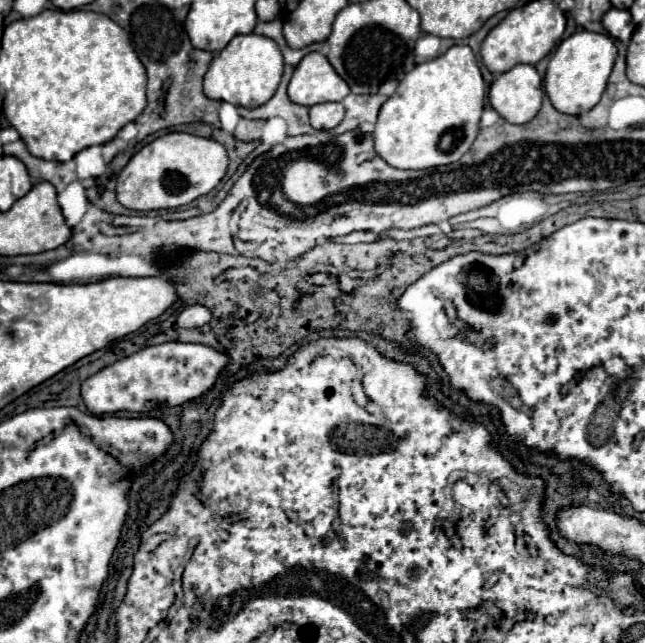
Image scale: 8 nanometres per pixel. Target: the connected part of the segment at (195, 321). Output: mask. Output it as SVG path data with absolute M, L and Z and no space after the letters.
M193 304L193 306L187 306L179 314L177 324L179 324L179 328L199 328L199 326L207 324L209 320L211 320L211 310L201 304Z

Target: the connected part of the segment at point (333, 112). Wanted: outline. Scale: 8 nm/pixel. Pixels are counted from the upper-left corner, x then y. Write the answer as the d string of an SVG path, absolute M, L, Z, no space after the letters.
M325 102L311 106L311 126L315 130L333 130L345 116L341 102Z

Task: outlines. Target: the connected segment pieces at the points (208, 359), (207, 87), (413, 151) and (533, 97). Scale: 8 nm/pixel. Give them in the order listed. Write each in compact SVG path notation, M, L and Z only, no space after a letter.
M167 342L147 346L115 364L99 370L81 384L81 398L91 414L113 412L151 412L163 406L179 406L203 396L213 388L219 372L229 362L225 352L217 352L203 344Z
M245 34L235 36L211 62L205 80L203 90L213 100L225 100L229 104L239 104L243 108L257 108L273 96L283 76L283 56L279 46L269 40L267 36L259 34Z
M455 44L439 58L417 64L411 72L405 74L395 94L381 106L373 130L375 150L389 166L403 170L425 170L457 162L471 148L479 132L479 118L483 112L483 104L485 104L485 82L479 72L475 54L469 46Z
M517 64L499 74L489 90L491 106L511 124L533 120L541 108L541 100L541 76L529 64Z

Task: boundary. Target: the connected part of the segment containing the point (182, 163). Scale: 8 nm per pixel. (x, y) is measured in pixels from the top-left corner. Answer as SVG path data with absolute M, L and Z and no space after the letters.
M169 132L143 146L117 178L117 200L137 212L179 208L209 194L225 176L229 156L223 144L187 132Z

